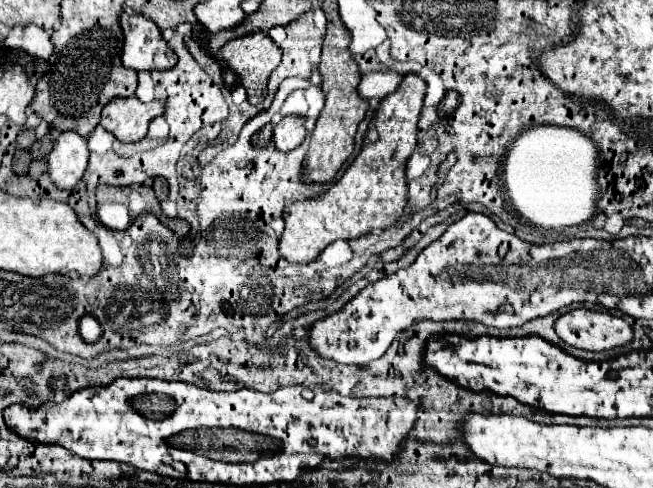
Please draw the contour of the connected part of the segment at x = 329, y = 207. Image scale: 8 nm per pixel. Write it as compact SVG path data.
M416 73L404 75L398 89L394 93L390 93L388 97L384 97L384 101L380 103L374 119L368 125L368 131L364 137L364 147L358 153L358 157L352 161L352 165L346 169L342 179L338 179L334 183L334 187L330 187L324 195L306 199L306 201L296 201L284 209L286 229L280 237L280 253L286 261L312 263L330 243L334 243L338 239L356 239L374 229L388 229L402 217L402 211L408 203L406 163L418 145L416 143L416 121L418 121L418 115L422 109L424 95L426 95L426 81L422 77L418 77Z

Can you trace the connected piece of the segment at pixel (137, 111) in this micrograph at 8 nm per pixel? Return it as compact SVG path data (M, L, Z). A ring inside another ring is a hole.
M116 97L102 109L100 125L122 143L136 143L146 137L150 121L164 109L162 101L142 103L138 97Z

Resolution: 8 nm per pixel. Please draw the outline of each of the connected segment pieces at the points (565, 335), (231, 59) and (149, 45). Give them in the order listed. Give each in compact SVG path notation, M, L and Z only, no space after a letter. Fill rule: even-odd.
M574 309L560 315L554 329L564 343L588 351L614 349L632 339L632 327L608 311Z
M258 31L228 41L222 47L222 59L240 75L248 101L258 105L266 97L268 77L280 63L282 51L268 33Z
M120 15L120 29L124 33L122 65L134 71L164 71L178 61L176 53L160 35L158 25L144 15Z

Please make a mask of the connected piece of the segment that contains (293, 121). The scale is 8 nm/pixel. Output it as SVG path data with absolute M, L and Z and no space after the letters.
M288 115L284 117L276 127L274 127L274 145L280 151L290 151L296 149L304 137L306 137L306 127L304 127L304 117L302 115Z

